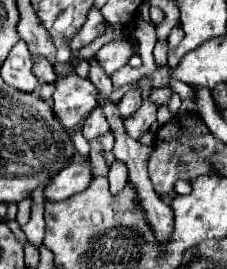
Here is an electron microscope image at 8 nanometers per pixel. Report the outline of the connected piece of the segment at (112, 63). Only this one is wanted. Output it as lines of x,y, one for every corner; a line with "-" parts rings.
120,38
120,40
112,40
108,44
104,44
98,52
96,52
96,62
104,68
104,72
108,76
112,76
112,72
116,72
118,68
122,68
128,58
132,56
132,50
130,50
130,40
126,38

